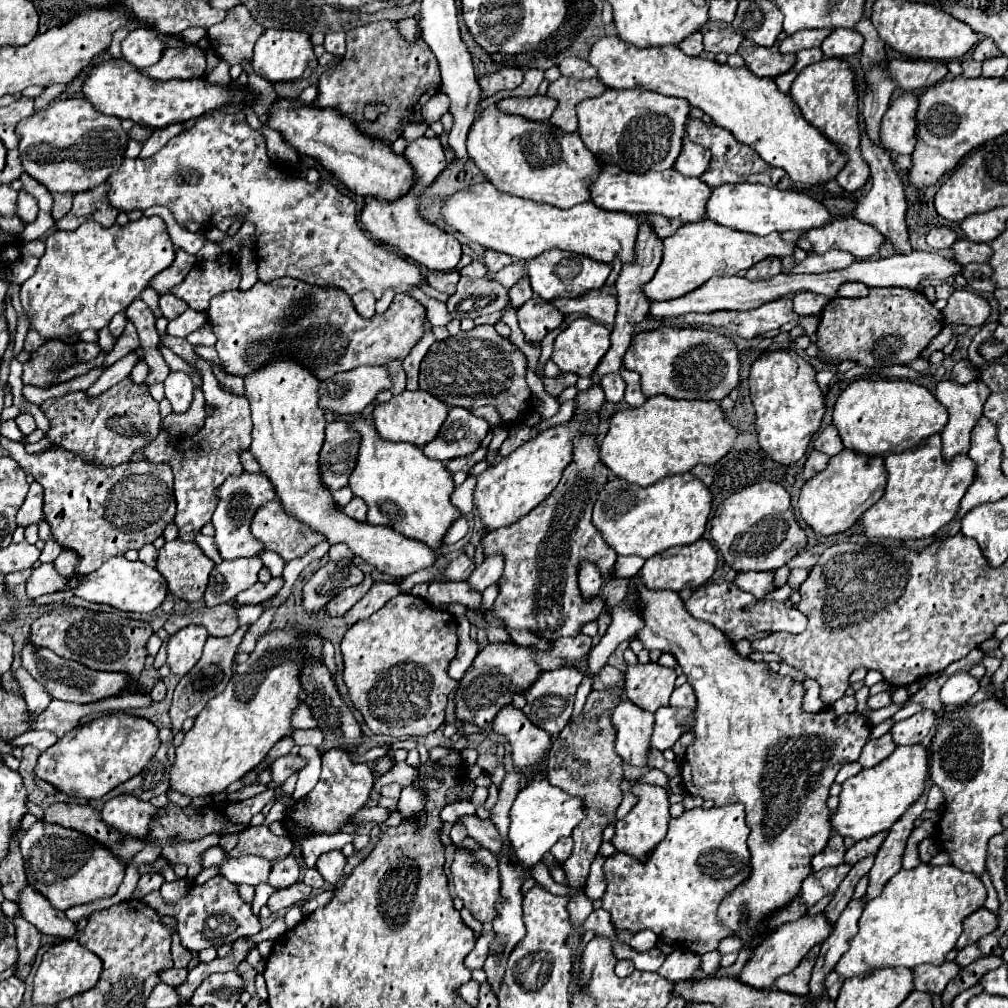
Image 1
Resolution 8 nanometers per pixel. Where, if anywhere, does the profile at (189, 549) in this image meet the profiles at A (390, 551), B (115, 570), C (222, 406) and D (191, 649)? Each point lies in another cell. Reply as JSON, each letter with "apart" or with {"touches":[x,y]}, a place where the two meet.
{"A":"apart","B":{"touches":[163,578]},"C":{"touches":[185,540]},"D":"apart"}

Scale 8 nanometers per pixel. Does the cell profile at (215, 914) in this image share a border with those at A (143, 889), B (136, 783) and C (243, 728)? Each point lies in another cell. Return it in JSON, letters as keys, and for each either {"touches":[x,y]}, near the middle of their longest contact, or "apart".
{"A":{"touches":[149,892]},"B":"apart","C":"apart"}

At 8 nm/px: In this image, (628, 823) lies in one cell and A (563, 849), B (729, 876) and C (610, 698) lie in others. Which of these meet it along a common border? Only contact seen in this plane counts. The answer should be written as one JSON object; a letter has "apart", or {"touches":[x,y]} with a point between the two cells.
{"A":"apart","B":{"touches":[651,851]},"C":{"touches":[620,787]}}

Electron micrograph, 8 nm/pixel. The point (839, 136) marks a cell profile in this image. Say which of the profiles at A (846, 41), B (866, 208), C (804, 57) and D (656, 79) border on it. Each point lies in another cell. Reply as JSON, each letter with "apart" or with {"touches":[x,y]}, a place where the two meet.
{"A":{"touches":[834,57]},"B":{"touches":[862,156]},"C":{"touches":[809,65]},"D":{"touches":[821,134]}}

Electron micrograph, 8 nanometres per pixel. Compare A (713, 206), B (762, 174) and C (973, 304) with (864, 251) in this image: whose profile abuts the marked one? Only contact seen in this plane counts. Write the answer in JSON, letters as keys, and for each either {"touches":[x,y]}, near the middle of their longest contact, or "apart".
{"A":{"touches":[820,227]},"B":"apart","C":"apart"}

